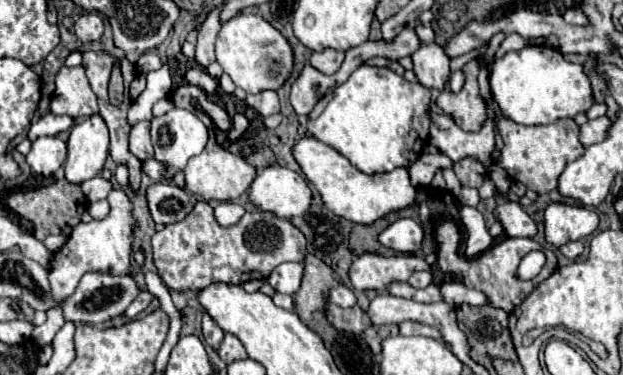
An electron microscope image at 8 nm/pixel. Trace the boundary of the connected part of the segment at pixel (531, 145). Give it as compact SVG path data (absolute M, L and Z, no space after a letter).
M501 117L499 133L503 137L503 151L499 157L499 165L509 173L511 179L521 181L527 189L537 193L549 193L555 189L555 177L565 169L569 161L575 161L583 155L585 147L579 143L579 125L573 119L559 119L551 125L535 125L525 127L515 121Z

